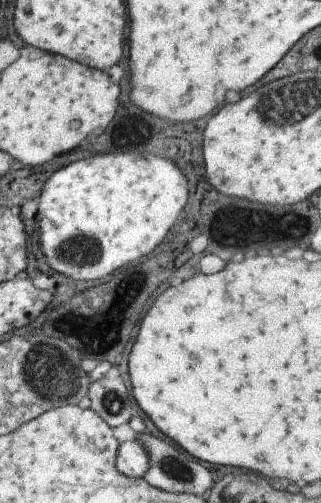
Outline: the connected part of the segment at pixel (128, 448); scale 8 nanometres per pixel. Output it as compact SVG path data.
M136 441L118 444L116 451L116 469L118 473L130 478L143 478L148 471L148 455L144 447Z

